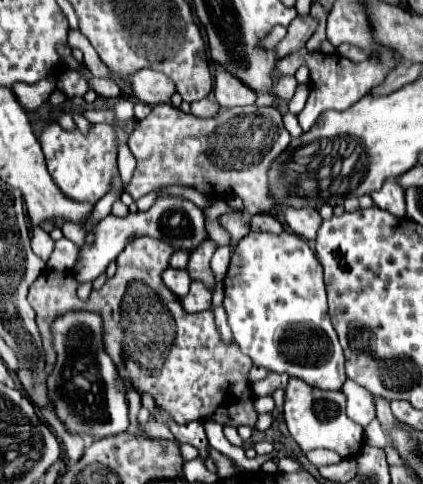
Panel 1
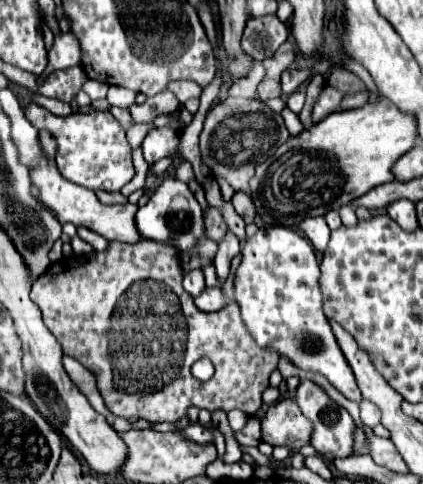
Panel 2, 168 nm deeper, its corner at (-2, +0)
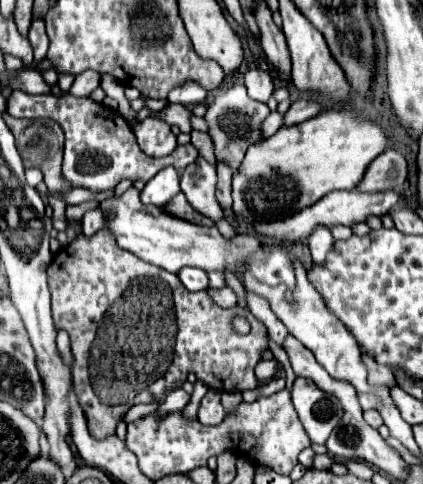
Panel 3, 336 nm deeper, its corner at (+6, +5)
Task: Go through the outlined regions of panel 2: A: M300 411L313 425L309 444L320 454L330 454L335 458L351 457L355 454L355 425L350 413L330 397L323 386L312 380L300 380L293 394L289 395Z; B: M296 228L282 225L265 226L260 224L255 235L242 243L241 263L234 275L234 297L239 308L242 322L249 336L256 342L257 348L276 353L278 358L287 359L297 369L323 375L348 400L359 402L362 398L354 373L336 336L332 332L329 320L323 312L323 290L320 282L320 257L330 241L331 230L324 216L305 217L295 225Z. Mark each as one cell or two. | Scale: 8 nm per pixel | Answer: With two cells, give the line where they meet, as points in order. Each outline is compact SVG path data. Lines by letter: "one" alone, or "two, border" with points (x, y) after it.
A: one
B: two, border (295, 228), (309, 240), (318, 255)

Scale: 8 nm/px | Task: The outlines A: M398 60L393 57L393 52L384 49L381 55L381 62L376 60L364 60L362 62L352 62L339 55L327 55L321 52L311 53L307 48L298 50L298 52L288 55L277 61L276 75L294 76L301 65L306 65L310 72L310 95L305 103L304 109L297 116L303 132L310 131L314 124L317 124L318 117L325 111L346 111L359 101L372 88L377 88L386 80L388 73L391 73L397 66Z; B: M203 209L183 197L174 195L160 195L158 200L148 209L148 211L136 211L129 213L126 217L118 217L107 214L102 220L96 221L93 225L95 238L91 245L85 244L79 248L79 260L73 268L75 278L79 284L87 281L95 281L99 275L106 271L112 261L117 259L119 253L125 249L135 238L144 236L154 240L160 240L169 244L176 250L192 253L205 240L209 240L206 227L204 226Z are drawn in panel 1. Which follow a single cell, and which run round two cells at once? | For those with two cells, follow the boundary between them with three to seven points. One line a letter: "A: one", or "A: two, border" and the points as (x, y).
A: one
B: one

